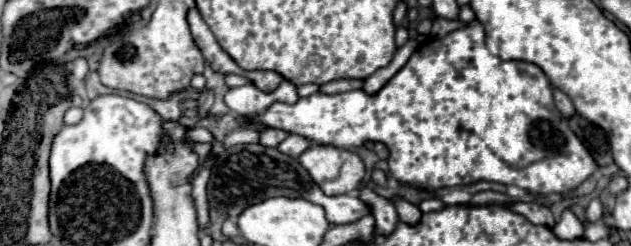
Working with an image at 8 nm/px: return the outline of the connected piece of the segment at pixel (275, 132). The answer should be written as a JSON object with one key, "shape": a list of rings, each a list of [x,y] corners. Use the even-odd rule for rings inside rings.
{"shape":[[[268,128],[261,133],[261,143],[266,147],[276,148],[288,135],[289,133],[281,129]]]}

